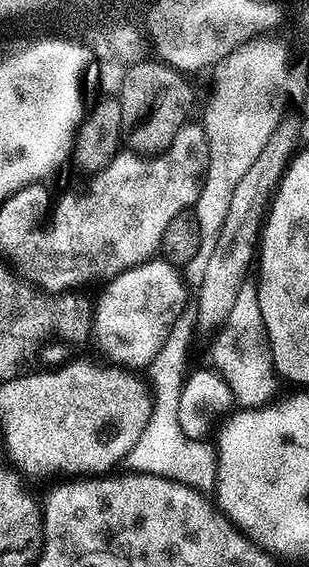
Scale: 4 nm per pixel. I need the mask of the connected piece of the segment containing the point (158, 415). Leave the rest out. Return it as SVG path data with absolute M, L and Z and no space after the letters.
M188 315L180 316L166 345L146 369L146 375L148 375L146 381L152 397L151 415L144 432L122 462L127 472L150 473L170 480L190 479L190 476L194 479L199 476L200 469L194 465L180 463L173 456L178 449L178 441L181 442L184 439L177 415L180 395L188 376L188 351L195 331L195 320Z

